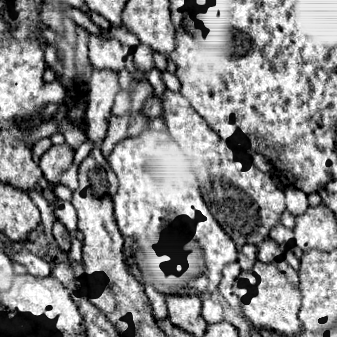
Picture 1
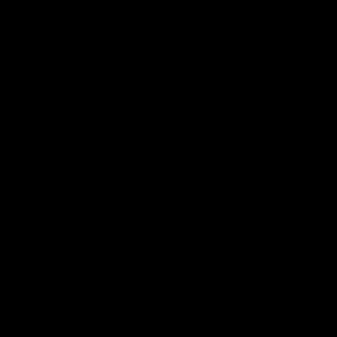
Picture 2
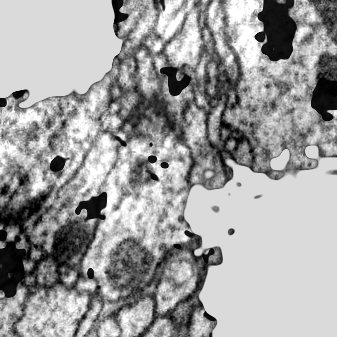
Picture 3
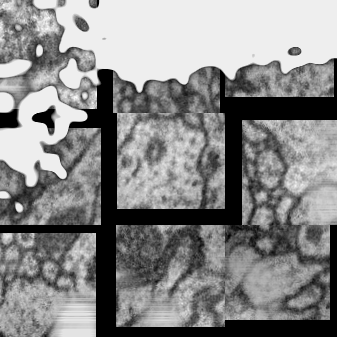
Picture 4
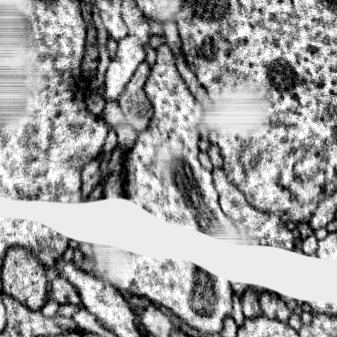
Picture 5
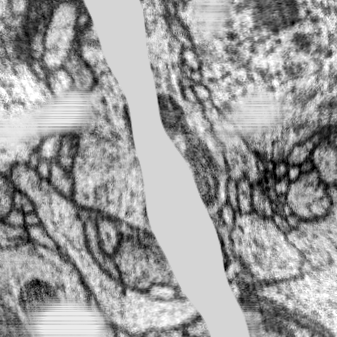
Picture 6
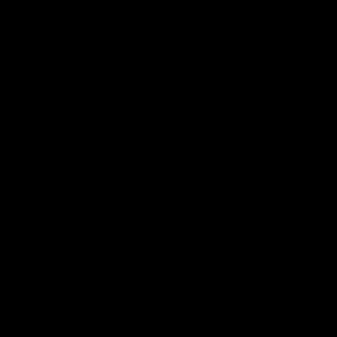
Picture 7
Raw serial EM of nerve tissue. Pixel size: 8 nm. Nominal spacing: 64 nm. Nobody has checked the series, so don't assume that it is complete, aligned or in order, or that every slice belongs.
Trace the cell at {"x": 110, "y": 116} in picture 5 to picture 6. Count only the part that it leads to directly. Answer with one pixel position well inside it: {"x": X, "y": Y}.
{"x": 60, "y": 83}

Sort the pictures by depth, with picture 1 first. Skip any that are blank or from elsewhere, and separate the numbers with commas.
1, 4, 3, 5, 6

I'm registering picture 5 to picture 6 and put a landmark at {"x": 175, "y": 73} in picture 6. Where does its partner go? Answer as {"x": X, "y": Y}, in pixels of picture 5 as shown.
{"x": 194, "y": 133}

